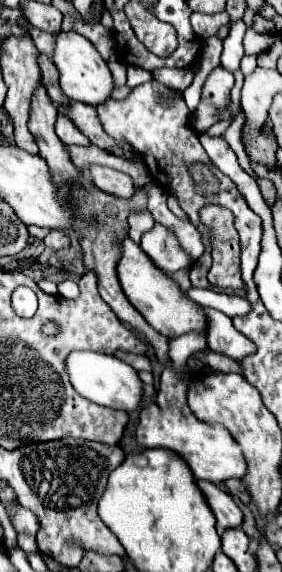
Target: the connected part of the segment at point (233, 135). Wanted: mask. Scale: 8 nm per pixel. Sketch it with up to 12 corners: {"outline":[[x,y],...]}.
{"outline":[[242,109],[225,131],[224,138],[235,152],[239,165],[251,176],[249,157],[241,140]]}

